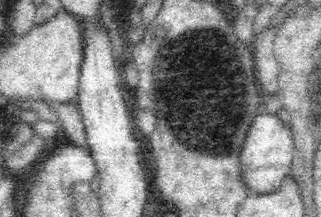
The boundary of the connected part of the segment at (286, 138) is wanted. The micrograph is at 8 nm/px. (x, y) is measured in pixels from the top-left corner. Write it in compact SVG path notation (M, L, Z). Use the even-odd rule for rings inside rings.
M254 114L250 120L250 128L244 133L238 151L238 178L251 194L268 194L280 188L282 181L287 178L293 161L293 140L289 128L284 128L279 119L271 114Z

